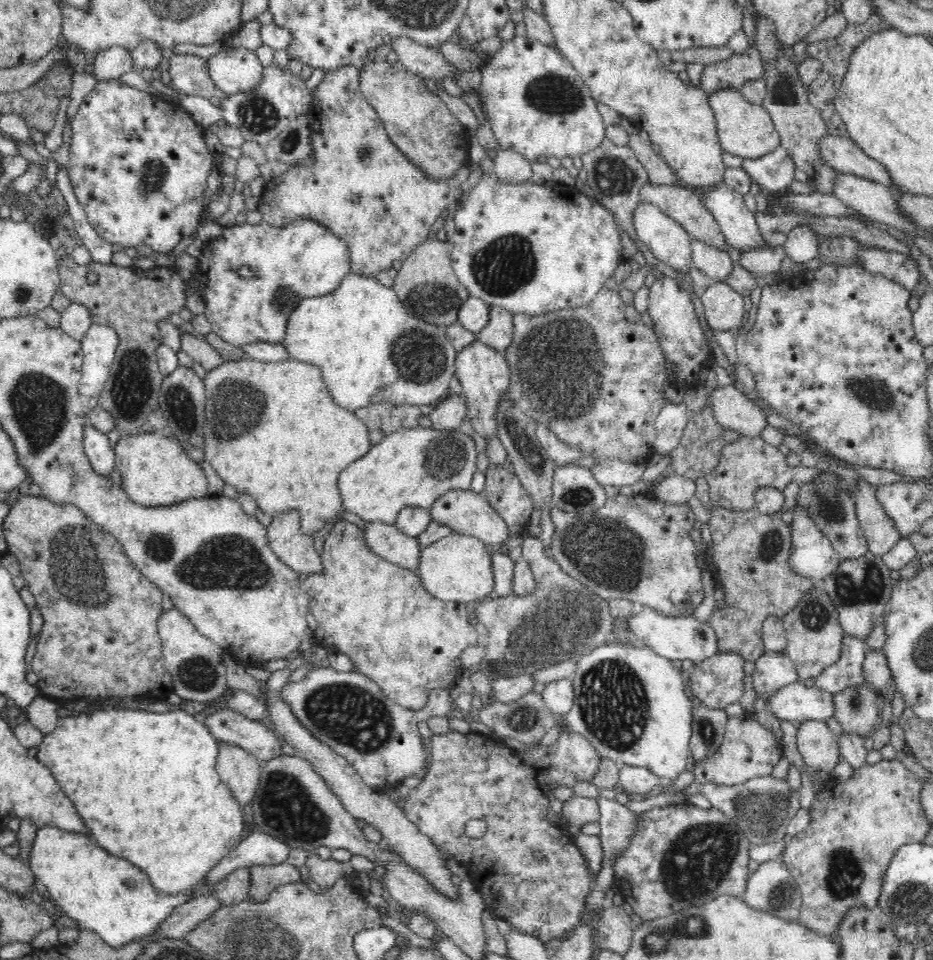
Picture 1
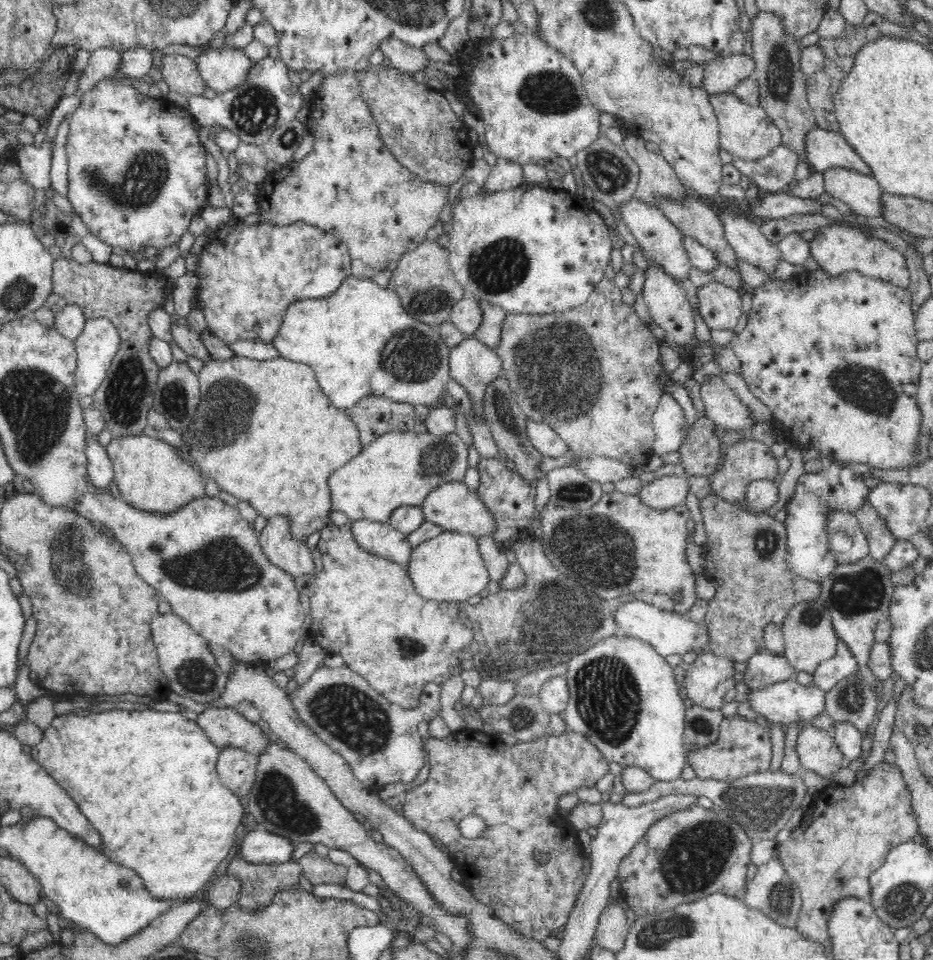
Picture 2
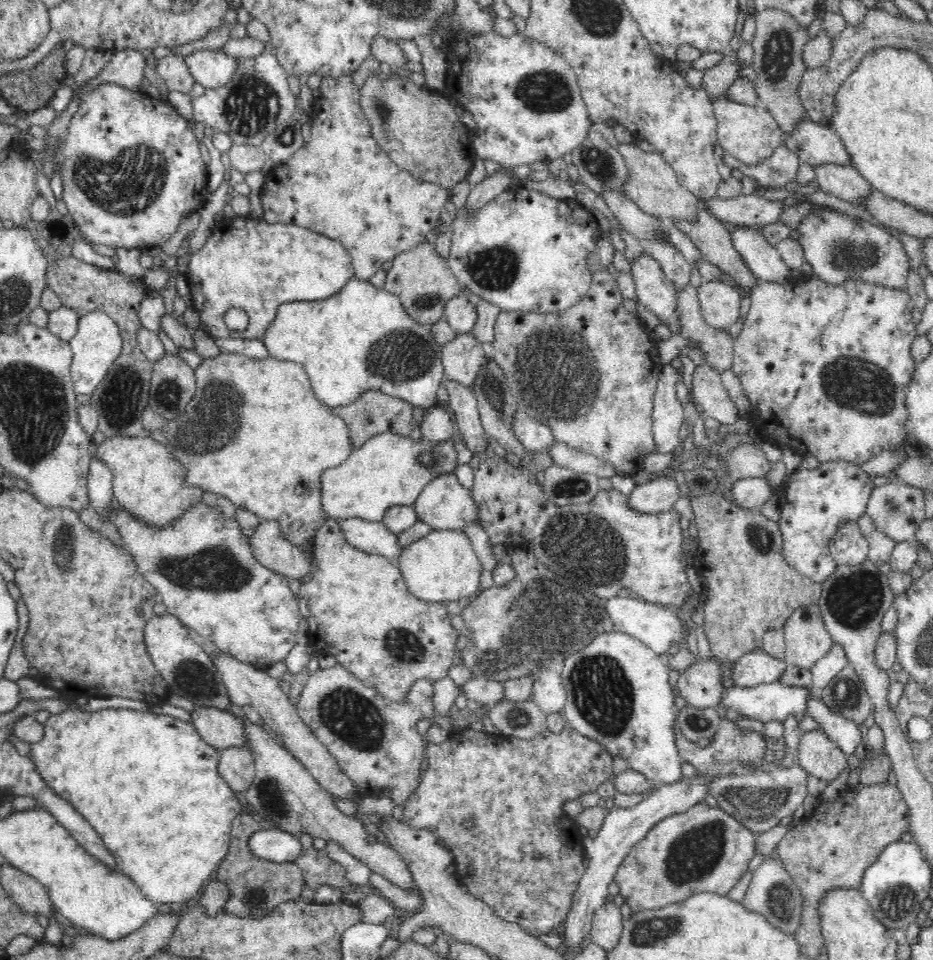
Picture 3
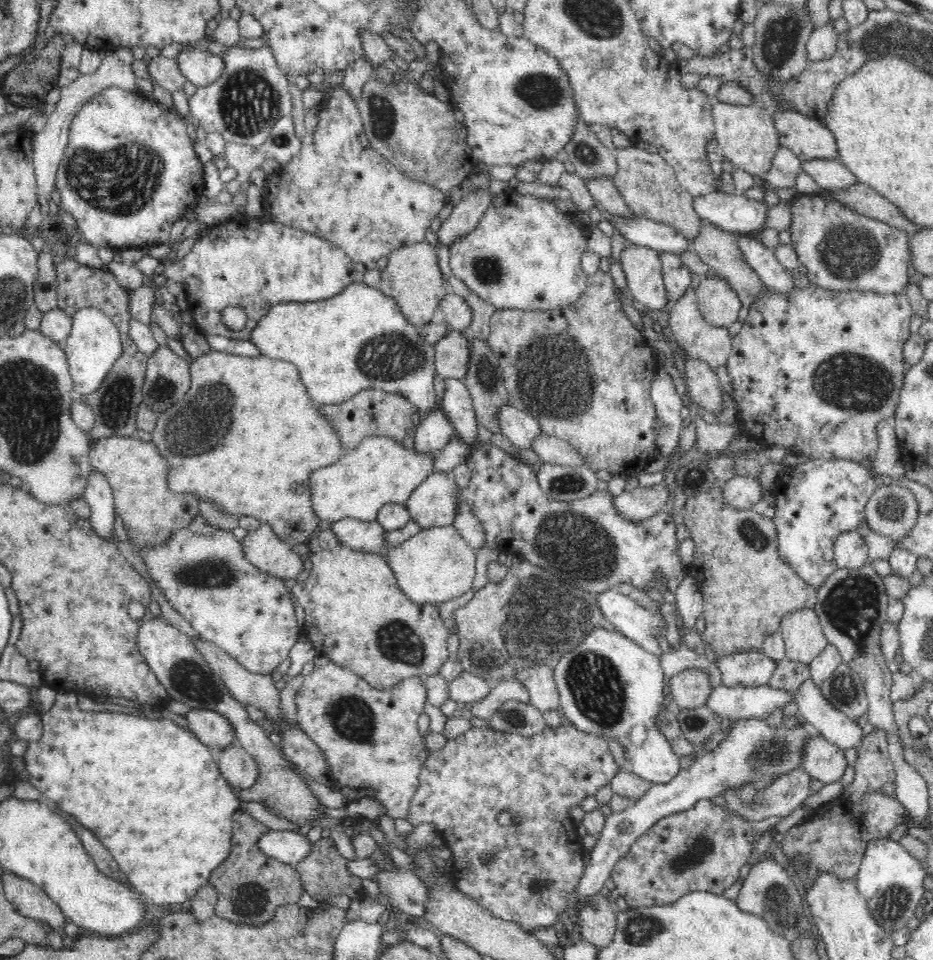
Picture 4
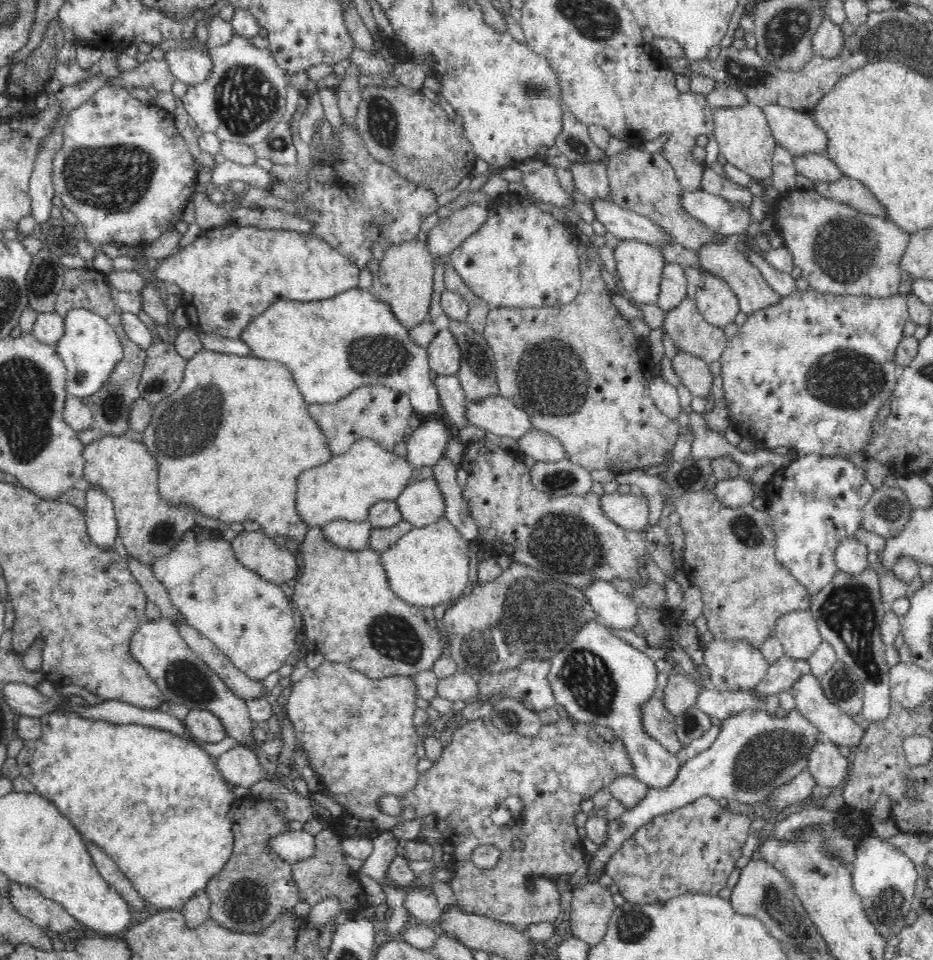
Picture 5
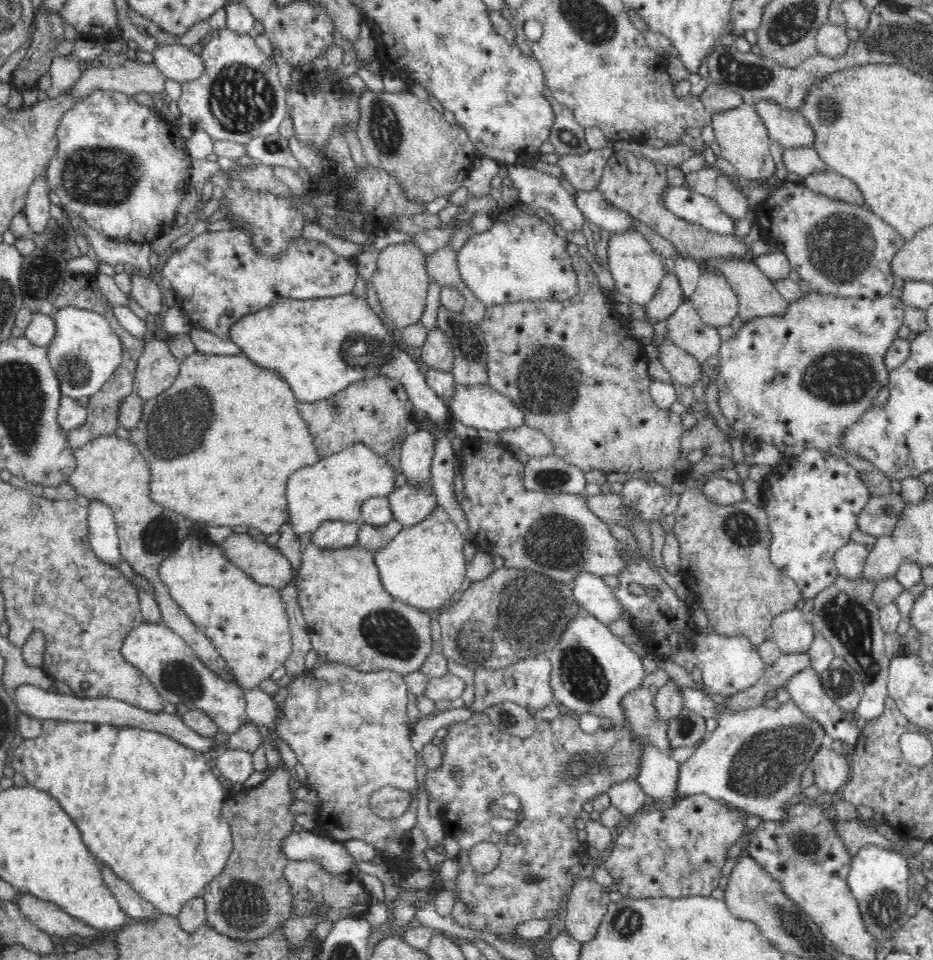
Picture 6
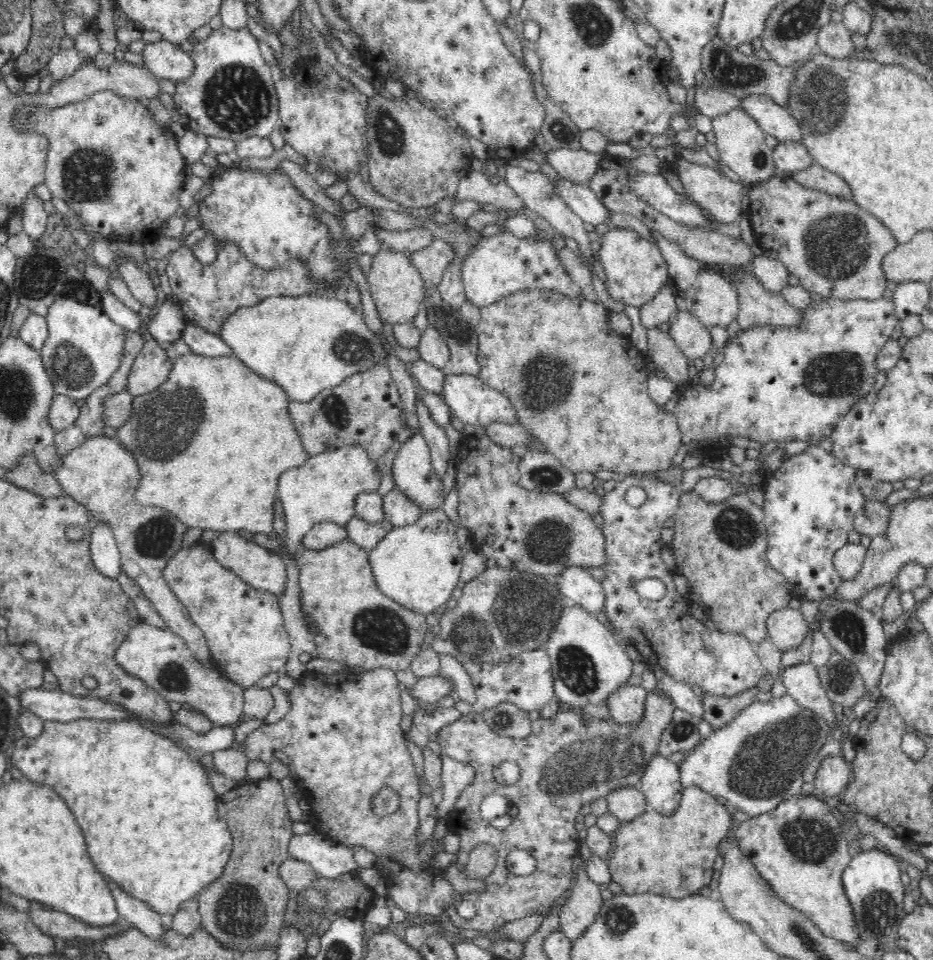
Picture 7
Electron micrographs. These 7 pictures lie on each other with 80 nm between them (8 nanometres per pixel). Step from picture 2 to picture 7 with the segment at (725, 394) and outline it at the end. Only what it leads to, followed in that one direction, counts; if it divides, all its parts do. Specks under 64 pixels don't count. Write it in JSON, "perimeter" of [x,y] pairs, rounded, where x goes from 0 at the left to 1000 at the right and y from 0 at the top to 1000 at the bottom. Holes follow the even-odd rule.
{"perimeter":[[[702,342],[695,343],[693,348],[696,366],[693,375],[701,377],[707,385],[714,386],[714,394],[722,401],[738,399],[738,374],[725,360],[717,346],[710,346]]]}

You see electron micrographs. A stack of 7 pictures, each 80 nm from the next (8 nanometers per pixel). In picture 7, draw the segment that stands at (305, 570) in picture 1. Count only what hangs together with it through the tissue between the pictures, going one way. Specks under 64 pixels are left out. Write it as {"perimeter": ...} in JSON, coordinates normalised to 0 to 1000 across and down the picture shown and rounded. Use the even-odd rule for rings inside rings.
{"perimeter":[[[252,554],[236,555],[225,567],[226,577],[234,586],[238,588],[248,598],[255,599],[259,606],[274,616],[287,616],[296,624],[300,624],[305,617],[308,605],[308,590],[298,577],[270,564],[257,559]]]}

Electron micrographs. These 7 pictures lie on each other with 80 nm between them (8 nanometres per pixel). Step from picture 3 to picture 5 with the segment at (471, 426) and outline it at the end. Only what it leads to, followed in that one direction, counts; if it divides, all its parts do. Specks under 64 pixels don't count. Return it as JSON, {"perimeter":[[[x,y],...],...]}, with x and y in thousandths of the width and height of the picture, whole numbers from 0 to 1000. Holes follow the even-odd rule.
{"perimeter":[[[469,390],[465,400],[471,409],[474,427],[482,438],[482,444],[490,447],[499,446],[503,443],[499,436],[501,414],[490,391]]]}

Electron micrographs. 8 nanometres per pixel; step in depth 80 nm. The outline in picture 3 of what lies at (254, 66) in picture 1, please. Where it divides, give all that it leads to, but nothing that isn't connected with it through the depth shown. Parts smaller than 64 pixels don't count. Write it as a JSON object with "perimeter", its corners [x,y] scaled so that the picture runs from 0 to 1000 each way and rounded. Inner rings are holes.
{"perimeter":[[[212,51],[198,58],[196,65],[199,66],[204,78],[220,93],[242,88],[252,73],[252,60],[248,60],[237,51]]]}

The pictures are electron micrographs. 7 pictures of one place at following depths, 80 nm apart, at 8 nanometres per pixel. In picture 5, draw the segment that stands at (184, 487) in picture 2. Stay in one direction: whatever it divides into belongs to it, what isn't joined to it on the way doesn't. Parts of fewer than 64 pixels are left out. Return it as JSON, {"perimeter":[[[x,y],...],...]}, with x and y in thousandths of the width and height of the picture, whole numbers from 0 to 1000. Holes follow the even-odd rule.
{"perimeter":[[[116,453],[103,457],[88,468],[90,485],[87,498],[100,504],[99,508],[109,510],[110,515],[118,519],[122,526],[125,550],[129,550],[131,565],[133,565],[135,573],[144,581],[148,581],[148,583],[152,583],[156,588],[163,588],[163,583],[167,585],[176,578],[180,578],[189,570],[190,565],[193,565],[193,561],[196,560],[198,554],[210,547],[208,543],[210,536],[208,536],[207,531],[204,531],[204,528],[194,527],[194,525],[193,527],[185,527],[185,525],[175,523],[174,519],[170,519],[169,510],[166,506],[166,502],[169,500],[169,482],[165,481],[153,463],[143,457],[136,457],[133,454]]]}

